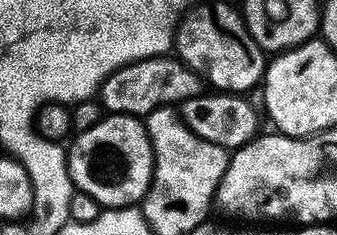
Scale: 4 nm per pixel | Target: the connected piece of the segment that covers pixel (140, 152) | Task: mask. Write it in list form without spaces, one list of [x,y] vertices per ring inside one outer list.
[[[123,114],[105,115],[90,130],[79,133],[71,144],[66,155],[73,185],[90,194],[101,209],[130,208],[143,201],[152,181],[152,143],[143,119]]]

